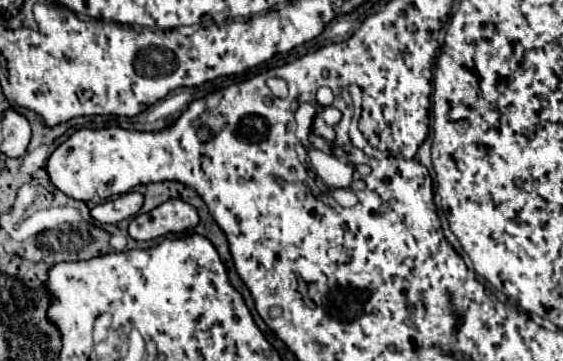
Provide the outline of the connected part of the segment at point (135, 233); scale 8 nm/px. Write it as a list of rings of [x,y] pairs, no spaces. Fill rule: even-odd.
[[[166,200],[158,208],[138,214],[130,222],[130,236],[134,240],[154,240],[164,234],[192,232],[200,218],[192,204],[184,200]]]

